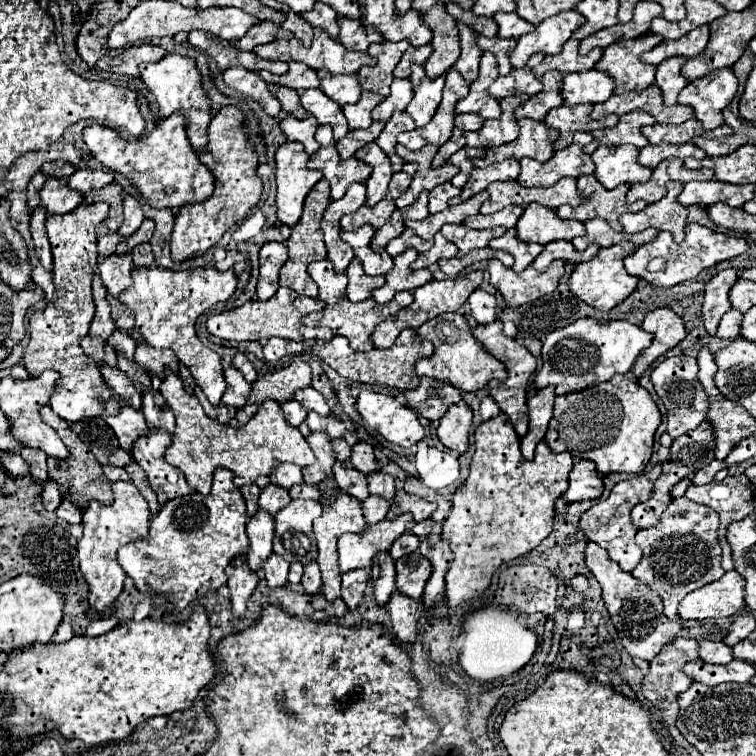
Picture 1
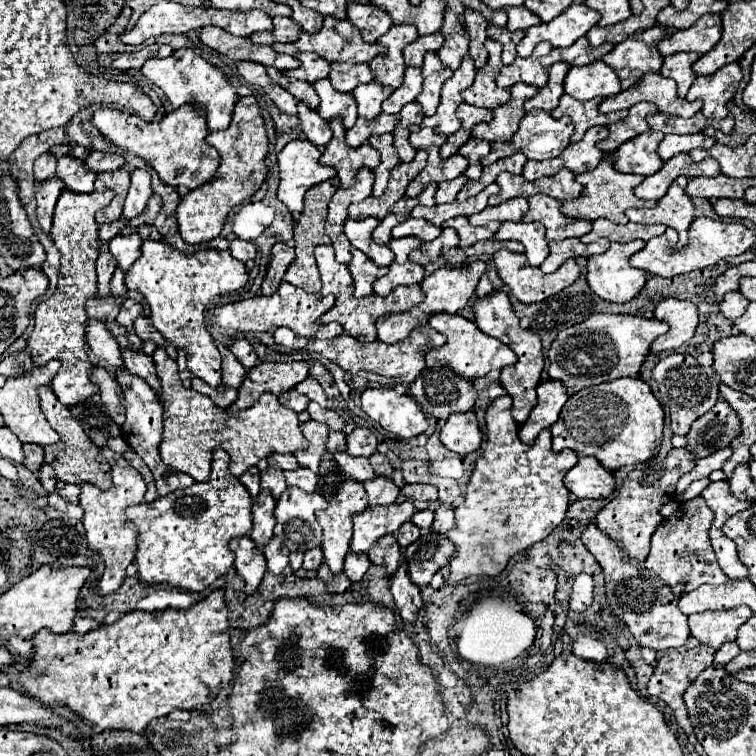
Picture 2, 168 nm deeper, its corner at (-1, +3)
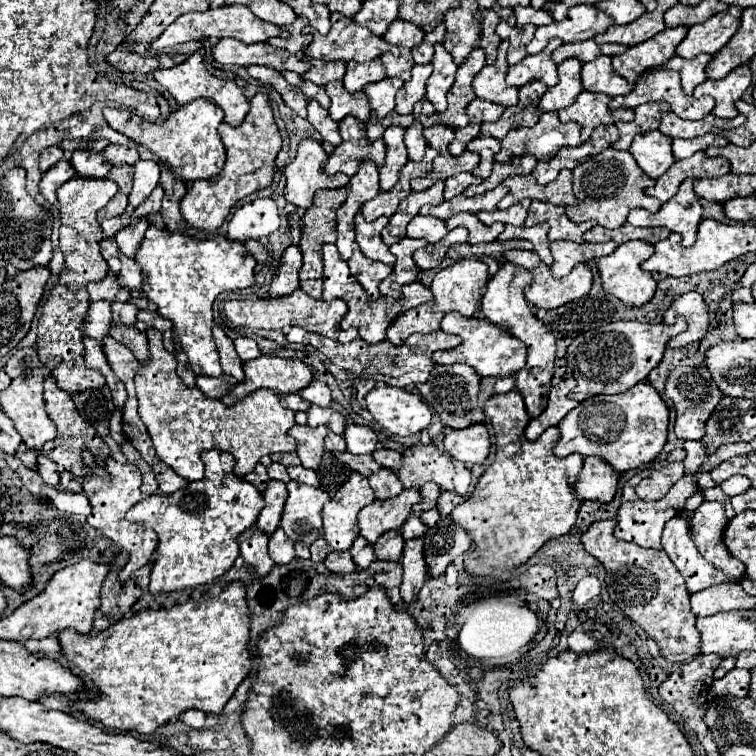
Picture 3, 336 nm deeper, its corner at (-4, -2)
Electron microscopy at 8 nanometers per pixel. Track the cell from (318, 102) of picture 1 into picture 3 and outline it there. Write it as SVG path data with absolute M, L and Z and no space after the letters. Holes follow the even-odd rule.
M331 81L325 85L327 95L331 97L331 107L329 107L329 115L333 121L341 121L347 115L357 117L357 121L367 123L369 119L369 105L365 101L365 93L357 91L357 93L349 93L343 87L343 81Z

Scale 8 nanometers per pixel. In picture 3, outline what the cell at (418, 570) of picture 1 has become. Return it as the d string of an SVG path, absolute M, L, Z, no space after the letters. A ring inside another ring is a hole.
M449 517L439 519L437 525L425 533L423 541L425 541L423 555L425 555L429 577L443 575L447 565L453 563L463 553L467 553L471 547L469 535L459 525L455 525Z

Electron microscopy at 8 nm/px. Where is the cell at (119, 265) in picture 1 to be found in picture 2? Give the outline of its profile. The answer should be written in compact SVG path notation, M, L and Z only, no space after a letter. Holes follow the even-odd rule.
M132 232L128 236L114 236L110 242L108 242L108 248L110 252L114 254L114 258L118 260L118 266L122 270L128 270L140 256L140 246L142 246L142 238L138 232Z

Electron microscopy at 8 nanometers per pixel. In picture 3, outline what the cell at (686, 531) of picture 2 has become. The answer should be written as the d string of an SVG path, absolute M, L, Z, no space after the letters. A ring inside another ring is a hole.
M703 501L701 507L689 519L689 535L699 549L699 553L719 571L723 571L731 581L743 577L745 567L725 549L721 537L725 529L725 509L721 503Z

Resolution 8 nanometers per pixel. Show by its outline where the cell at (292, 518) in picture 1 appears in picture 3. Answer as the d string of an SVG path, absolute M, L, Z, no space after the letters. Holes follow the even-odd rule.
M289 481L287 491L289 497L281 515L281 529L293 543L311 545L323 533L321 509L329 501L329 495L295 481Z

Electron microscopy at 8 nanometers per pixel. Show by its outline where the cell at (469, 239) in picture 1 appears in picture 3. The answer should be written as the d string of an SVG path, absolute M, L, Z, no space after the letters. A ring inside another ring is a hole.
M459 213L459 215L451 217L451 219L447 219L445 225L447 225L449 231L455 229L455 227L467 227L467 231L469 231L469 243L473 243L473 245L475 243L489 243L489 241L497 239L497 235L503 231L501 223L485 227L477 219L477 215L469 215L469 213Z

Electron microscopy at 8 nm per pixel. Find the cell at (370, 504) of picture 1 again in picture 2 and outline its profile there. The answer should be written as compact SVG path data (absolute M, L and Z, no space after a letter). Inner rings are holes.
M382 476L366 480L364 488L366 488L366 494L368 494L370 506L392 504L398 498L398 494L400 494L398 486L390 478L382 478Z

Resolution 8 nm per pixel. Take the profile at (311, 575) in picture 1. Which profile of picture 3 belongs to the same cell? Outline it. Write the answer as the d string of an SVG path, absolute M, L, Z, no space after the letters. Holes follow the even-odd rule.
M317 539L309 549L311 549L311 561L313 563L321 563L329 553L329 547L327 547L325 539Z

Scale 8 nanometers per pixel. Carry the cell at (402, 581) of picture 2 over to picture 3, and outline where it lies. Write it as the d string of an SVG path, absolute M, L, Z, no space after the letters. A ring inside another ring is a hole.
M407 541L401 557L403 565L403 583L401 583L401 599L405 605L415 603L419 589L425 583L425 561L423 561L423 541Z

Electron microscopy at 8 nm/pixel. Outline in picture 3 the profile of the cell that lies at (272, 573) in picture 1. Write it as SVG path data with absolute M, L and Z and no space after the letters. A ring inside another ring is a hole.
M277 529L269 537L269 555L275 561L275 565L287 565L293 561L295 551L293 551L293 541L289 541L283 533L283 529Z

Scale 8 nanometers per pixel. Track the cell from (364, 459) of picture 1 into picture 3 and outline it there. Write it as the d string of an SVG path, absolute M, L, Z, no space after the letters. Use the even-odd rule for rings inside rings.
M351 423L343 437L347 441L347 451L353 455L371 455L377 449L377 435L371 427Z

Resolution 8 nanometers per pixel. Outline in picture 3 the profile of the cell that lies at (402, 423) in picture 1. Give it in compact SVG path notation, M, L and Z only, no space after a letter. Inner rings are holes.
M375 387L367 397L367 409L373 419L399 437L417 435L431 423L431 411L419 395L399 387Z

